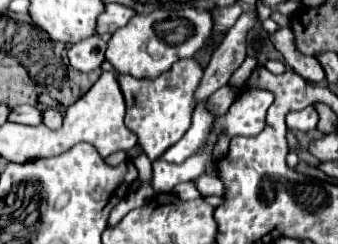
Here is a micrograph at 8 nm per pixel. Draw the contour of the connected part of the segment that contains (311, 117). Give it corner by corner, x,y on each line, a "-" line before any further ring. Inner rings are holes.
308,106
308,108
298,110
298,112
290,112
286,116
286,124
292,130
304,130
304,132
308,132
308,130
316,128
316,122
318,122
318,114
316,114
314,106

